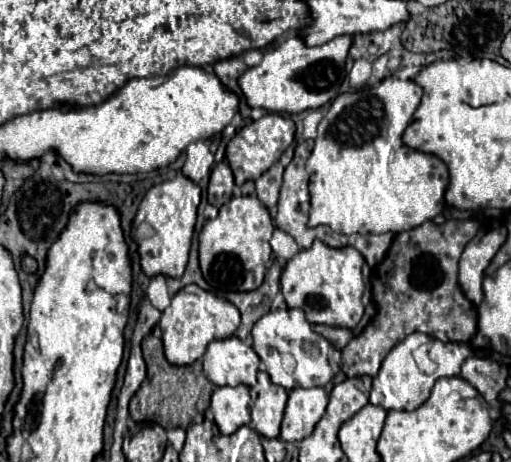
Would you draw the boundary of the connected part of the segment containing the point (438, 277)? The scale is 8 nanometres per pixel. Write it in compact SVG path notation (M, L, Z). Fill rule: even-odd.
M451 219L443 225L427 221L417 229L395 235L385 259L373 269L371 289L377 311L367 327L341 351L341 369L347 377L375 377L381 361L395 343L415 331L445 343L465 343L473 339L473 333L477 331L477 311L459 289L457 265L465 245L475 237L477 229L479 223L475 219Z

